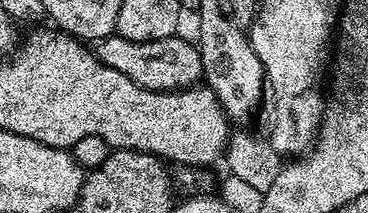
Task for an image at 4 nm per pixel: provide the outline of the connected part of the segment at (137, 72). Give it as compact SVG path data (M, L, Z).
M114 34L97 43L96 53L108 68L115 68L128 76L138 87L158 93L175 93L189 89L203 79L198 47L182 37L177 34L160 40L136 42Z

